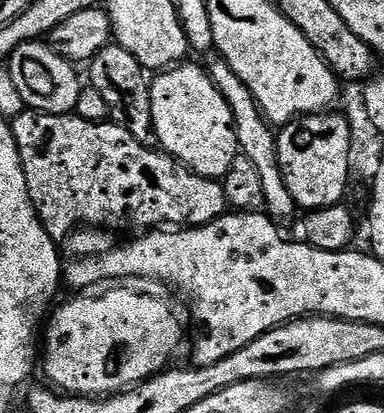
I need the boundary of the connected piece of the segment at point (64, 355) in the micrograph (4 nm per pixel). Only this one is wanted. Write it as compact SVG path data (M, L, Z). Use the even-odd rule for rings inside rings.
M128 284L113 286L116 287L105 294L96 294L93 298L72 298L65 306L57 305L51 311L46 322L48 347L42 350L42 366L44 362L44 374L55 389L81 396L107 396L138 386L173 365L172 357L179 352L184 329L188 326L186 314L184 319L183 312L174 303L156 294L131 290Z

